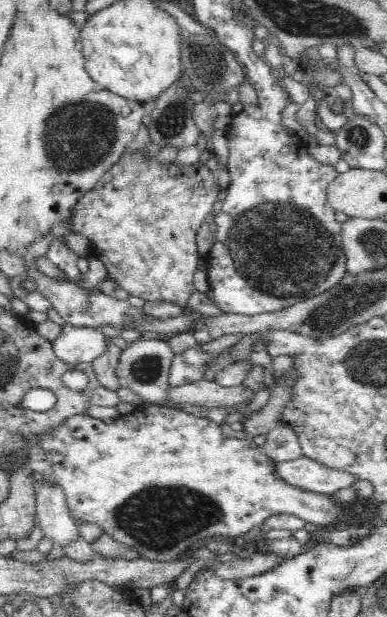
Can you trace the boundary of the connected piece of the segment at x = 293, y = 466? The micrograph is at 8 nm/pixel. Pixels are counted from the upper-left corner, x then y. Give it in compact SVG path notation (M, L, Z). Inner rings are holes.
M307 456L283 463L277 462L277 470L285 480L295 486L321 493L335 493L341 489L355 487L359 483L359 476Z

